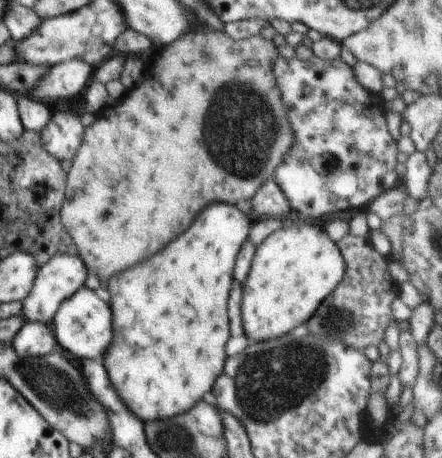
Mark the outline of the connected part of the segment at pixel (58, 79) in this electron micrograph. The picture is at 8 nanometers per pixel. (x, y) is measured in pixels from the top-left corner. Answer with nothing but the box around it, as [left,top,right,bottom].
[29,59,94,103]

